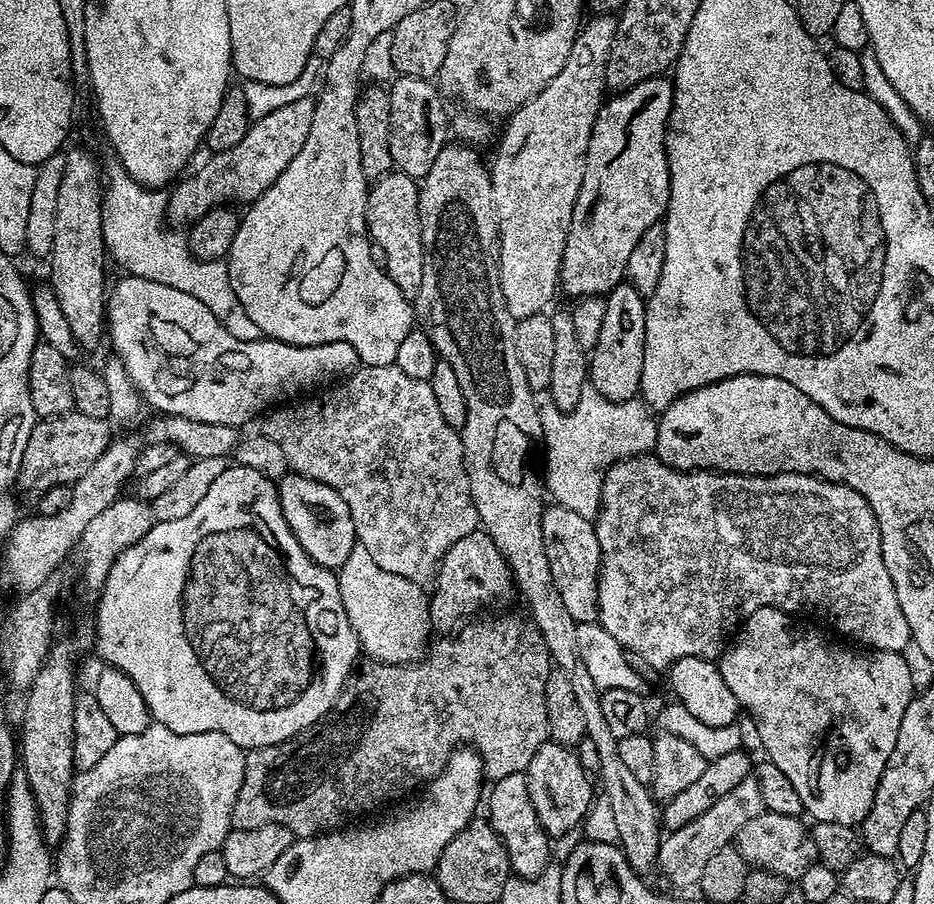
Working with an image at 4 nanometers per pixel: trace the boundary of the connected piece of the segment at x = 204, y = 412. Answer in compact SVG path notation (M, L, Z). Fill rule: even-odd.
M125 275L123 279L111 285L107 297L106 336L112 339L115 359L124 363L126 374L140 392L143 403L165 416L192 418L194 422L218 422L239 429L240 424L255 421L273 406L291 401L305 390L316 390L337 378L347 378L361 367L350 342L298 346L267 338L239 341L230 334L221 317L210 314L210 310L191 294L137 276Z

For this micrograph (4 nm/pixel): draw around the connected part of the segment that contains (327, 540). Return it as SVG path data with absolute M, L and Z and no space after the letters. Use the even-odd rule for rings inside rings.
M289 471L278 482L278 491L286 526L290 526L304 553L318 566L340 569L346 558L350 558L350 550L358 543L354 518L350 518L350 506L342 502L342 494L314 478L306 478L294 471Z

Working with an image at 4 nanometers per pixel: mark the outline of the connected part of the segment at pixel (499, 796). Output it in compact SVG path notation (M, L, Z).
M522 772L506 774L506 778L495 781L491 787L486 792L486 819L494 826L498 838L502 838L513 873L522 879L534 880L548 868L553 858L548 845L550 838L538 822L538 814L534 814L534 802L530 802L528 777Z

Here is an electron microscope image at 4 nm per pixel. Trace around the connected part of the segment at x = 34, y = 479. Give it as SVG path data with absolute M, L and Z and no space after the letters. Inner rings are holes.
M70 411L61 416L45 416L37 419L30 430L26 450L22 450L22 462L16 475L15 487L24 492L39 494L51 488L70 486L106 450L110 439L107 419L86 418L86 414Z

